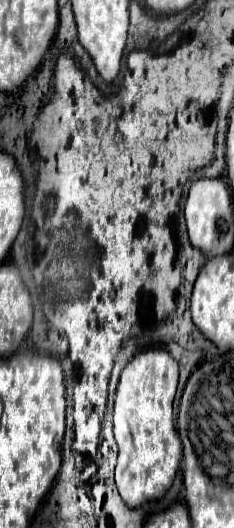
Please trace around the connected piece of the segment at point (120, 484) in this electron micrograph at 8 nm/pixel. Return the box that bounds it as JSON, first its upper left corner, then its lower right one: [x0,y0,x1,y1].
[113,348,181,508]

